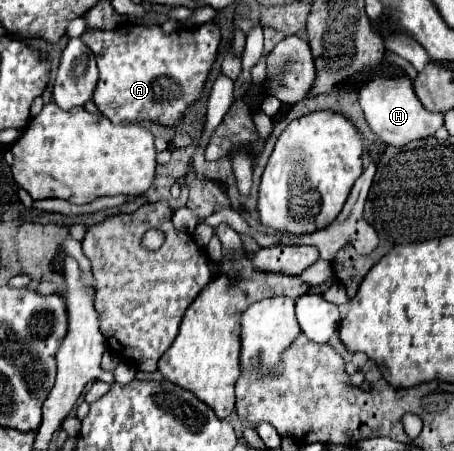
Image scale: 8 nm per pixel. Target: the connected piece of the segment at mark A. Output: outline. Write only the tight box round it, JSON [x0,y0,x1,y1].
[81,23,220,125]

